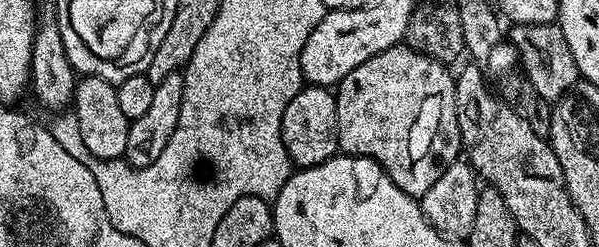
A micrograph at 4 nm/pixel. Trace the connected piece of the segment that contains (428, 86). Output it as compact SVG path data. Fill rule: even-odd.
M405 43L391 47L387 51L379 51L379 55L367 59L367 63L359 63L359 67L351 71L351 75L347 75L335 86L337 126L339 127L338 150L350 157L369 157L372 161L379 162L383 171L387 171L387 175L395 183L395 187L399 187L407 195L419 199L427 191L431 191L431 186L437 182L439 175L443 175L443 171L447 171L447 167L451 167L451 163L458 160L460 153L457 152L462 152L463 149L459 123L455 115L455 77L452 72L449 74L448 71L450 70L444 64L417 50L410 49Z

